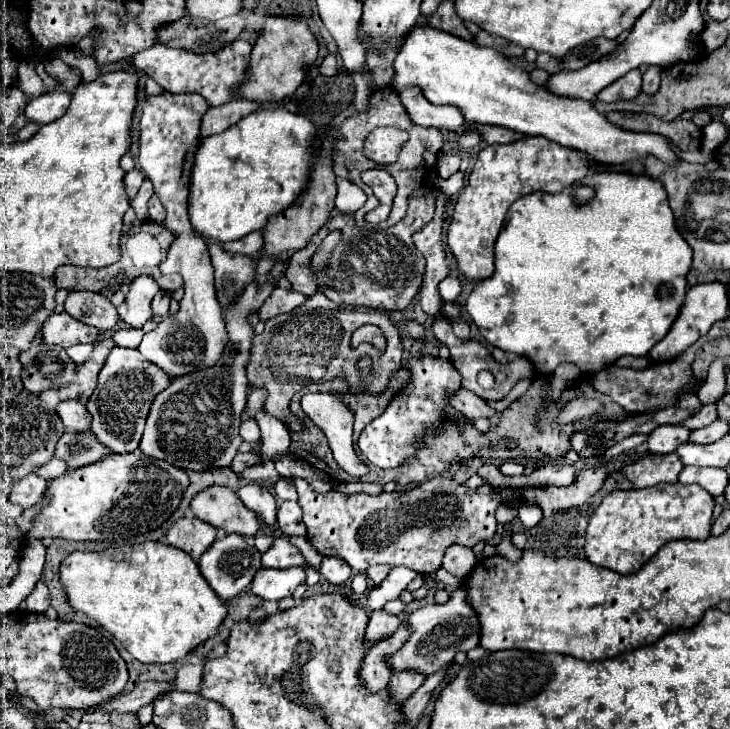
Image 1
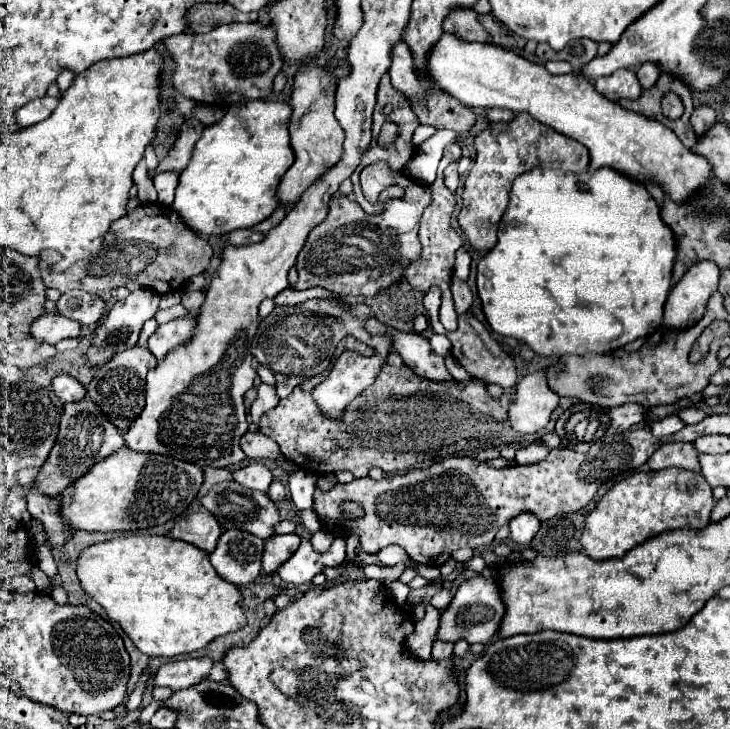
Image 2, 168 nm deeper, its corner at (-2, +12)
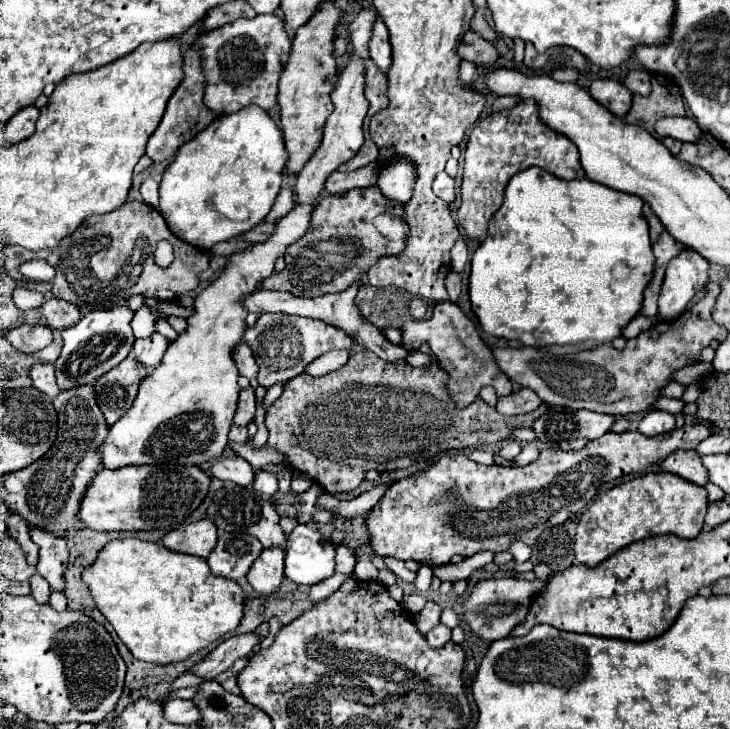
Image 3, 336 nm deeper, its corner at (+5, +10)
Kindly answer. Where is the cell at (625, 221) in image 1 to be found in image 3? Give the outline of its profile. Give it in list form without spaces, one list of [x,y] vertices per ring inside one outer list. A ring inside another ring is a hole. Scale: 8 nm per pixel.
[[[529,168],[511,178],[505,190],[505,202],[503,206],[495,212],[495,216],[489,222],[489,232],[483,244],[475,250],[473,260],[471,260],[471,276],[469,276],[469,298],[471,298],[471,308],[481,324],[481,328],[497,338],[505,340],[519,340],[525,346],[553,346],[553,344],[575,344],[575,342],[585,342],[585,340],[597,340],[597,342],[613,342],[615,338],[621,336],[621,330],[631,322],[631,318],[637,316],[637,310],[641,310],[643,302],[643,290],[649,284],[653,276],[653,264],[655,256],[651,250],[651,240],[649,240],[649,226],[643,216],[643,200],[625,192],[611,190],[609,186],[597,184],[593,180],[561,180],[541,168]]]

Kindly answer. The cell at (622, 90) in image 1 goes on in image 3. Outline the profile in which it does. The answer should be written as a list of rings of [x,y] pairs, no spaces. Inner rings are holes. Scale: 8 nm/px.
[[[595,80],[589,88],[589,94],[593,96],[593,100],[597,100],[601,106],[605,106],[619,118],[625,118],[625,114],[629,112],[631,92],[615,80]]]

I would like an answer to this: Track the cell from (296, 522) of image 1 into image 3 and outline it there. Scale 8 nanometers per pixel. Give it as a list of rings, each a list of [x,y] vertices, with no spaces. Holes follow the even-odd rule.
[[[257,470],[255,478],[253,478],[253,490],[263,498],[271,498],[271,494],[275,494],[279,490],[277,476],[267,470]]]

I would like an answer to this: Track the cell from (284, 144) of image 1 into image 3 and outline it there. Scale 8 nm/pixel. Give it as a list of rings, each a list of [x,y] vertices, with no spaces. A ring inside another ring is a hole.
[[[247,106],[235,114],[219,116],[213,126],[207,126],[177,150],[175,160],[167,166],[159,186],[159,212],[177,238],[201,250],[209,250],[213,244],[237,238],[265,220],[279,194],[285,162],[287,150],[283,134],[265,110]]]

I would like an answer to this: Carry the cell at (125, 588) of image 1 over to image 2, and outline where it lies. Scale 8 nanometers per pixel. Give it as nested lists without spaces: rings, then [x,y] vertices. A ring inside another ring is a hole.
[[[120,536],[92,544],[92,548],[80,552],[76,574],[84,592],[96,600],[108,612],[108,616],[122,626],[134,646],[148,656],[172,658],[202,650],[214,638],[234,632],[246,624],[240,606],[240,590],[216,574],[208,554],[200,552],[200,548],[194,544],[176,540],[172,536]]]

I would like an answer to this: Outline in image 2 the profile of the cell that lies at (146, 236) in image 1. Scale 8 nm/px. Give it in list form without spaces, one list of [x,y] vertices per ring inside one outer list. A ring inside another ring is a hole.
[[[142,204],[110,226],[110,232],[106,234],[104,246],[98,256],[90,260],[80,260],[64,272],[50,270],[56,262],[62,260],[58,252],[44,250],[38,260],[44,284],[60,292],[80,288],[90,294],[104,294],[106,290],[118,286],[126,286],[128,290],[148,286],[158,294],[166,294],[182,288],[188,278],[204,272],[210,264],[210,258],[210,244],[200,234],[190,230],[180,220],[174,208],[164,208],[162,204]],[[166,250],[170,250],[170,254],[166,254]]]

